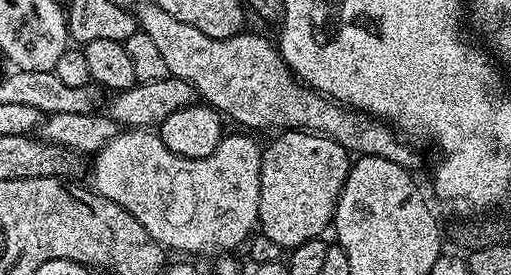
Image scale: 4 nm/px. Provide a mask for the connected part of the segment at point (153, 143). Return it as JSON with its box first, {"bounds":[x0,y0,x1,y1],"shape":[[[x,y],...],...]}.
{"bounds":[90,129,263,255],"shape":[[[151,129],[119,131],[115,138],[94,154],[95,166],[91,169],[90,188],[101,194],[105,199],[125,207],[125,211],[129,211],[129,215],[133,215],[133,219],[137,219],[137,223],[141,223],[141,227],[145,227],[145,231],[149,231],[149,235],[153,235],[153,239],[157,239],[157,243],[162,245],[164,250],[172,251],[171,249],[176,249],[179,253],[211,253],[210,255],[230,254],[235,251],[231,249],[237,248],[243,240],[244,244],[256,232],[259,223],[259,192],[261,191],[261,163],[263,162],[263,149],[251,138],[254,136],[243,131],[235,132],[239,133],[233,134],[232,137],[231,134],[224,136],[223,142],[219,144],[217,151],[213,151],[213,155],[182,157],[176,153],[171,153],[169,147],[165,147],[165,143],[161,143],[158,132]]]}

